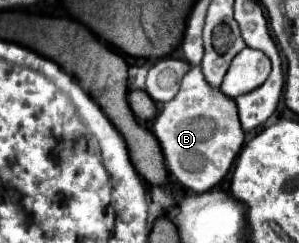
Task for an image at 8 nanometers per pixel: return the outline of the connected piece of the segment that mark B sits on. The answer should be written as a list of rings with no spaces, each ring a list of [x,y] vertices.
[[[199,65],[187,71],[179,93],[161,107],[151,131],[161,145],[167,171],[195,193],[213,189],[227,175],[245,137],[235,101],[223,97],[221,91],[211,91]]]

